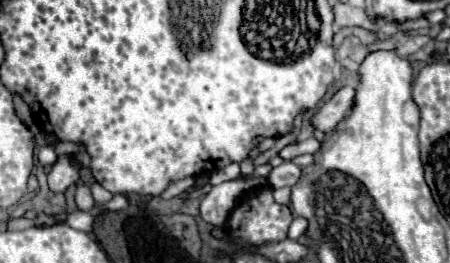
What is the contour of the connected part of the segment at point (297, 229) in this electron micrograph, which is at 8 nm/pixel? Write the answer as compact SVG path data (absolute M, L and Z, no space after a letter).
M294 218L292 224L290 224L290 228L288 228L288 238L290 240L298 240L304 234L306 226L308 226L308 222L304 218Z

